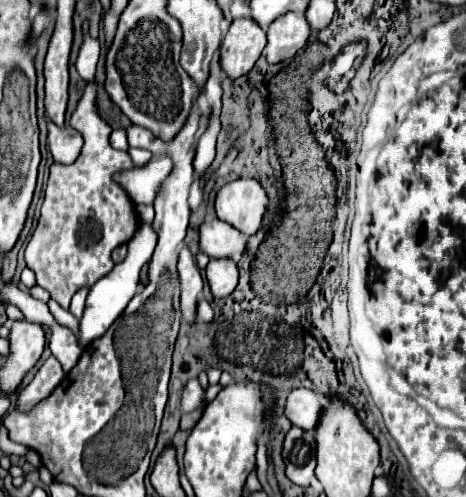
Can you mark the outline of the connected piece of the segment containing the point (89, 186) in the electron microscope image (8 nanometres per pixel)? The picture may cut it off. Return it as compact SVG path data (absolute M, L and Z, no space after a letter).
M88 83L86 91L76 107L76 111L70 117L70 125L82 133L84 147L80 157L72 165L60 165L54 163L50 167L46 197L42 203L42 215L38 221L38 227L26 247L26 265L34 271L36 283L50 293L50 297L62 307L68 309L68 301L80 287L92 287L98 279L102 279L106 273L112 271L112 251L124 243L128 243L136 229L138 229L138 213L136 207L128 195L128 191L114 181L116 173L134 169L132 157L126 151L116 151L110 147L110 127L100 119L96 113L96 85Z

